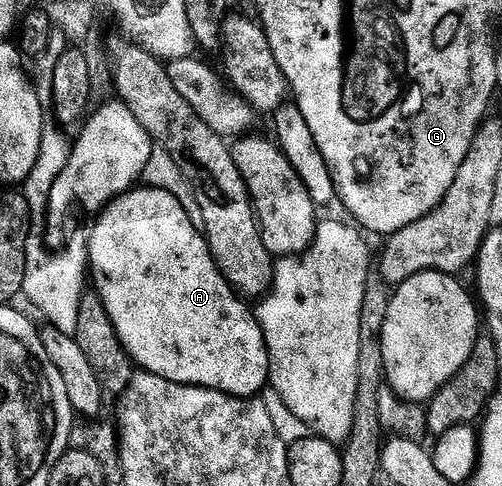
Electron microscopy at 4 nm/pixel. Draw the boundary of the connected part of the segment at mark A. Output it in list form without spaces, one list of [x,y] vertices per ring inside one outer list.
[[[216,268],[214,271],[131,271],[131,299],[107,299],[103,307],[111,307],[109,315],[115,315],[111,322],[115,327],[119,344],[132,360],[139,362],[142,370],[153,373],[157,377],[165,377],[174,383],[187,383],[191,387],[208,387],[214,391],[223,391],[226,395],[235,395],[238,399],[250,399],[260,394],[262,387],[269,383],[269,368],[267,346],[263,340],[263,330],[259,328],[258,318],[247,312],[248,304],[232,291],[231,287],[223,280],[223,275]]]

